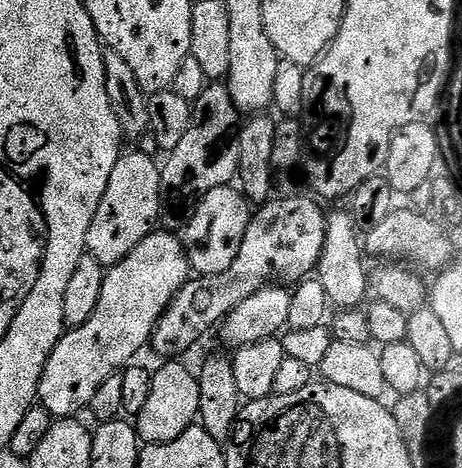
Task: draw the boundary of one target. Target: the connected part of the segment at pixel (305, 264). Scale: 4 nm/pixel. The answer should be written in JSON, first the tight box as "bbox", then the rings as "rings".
{"bbox":[151,193,328,357],"rings":[[[297,193],[276,197],[263,204],[253,214],[242,249],[238,249],[238,257],[234,257],[234,265],[230,265],[226,273],[189,278],[158,321],[152,334],[151,350],[168,355],[164,357],[184,357],[180,355],[186,354],[211,327],[212,330],[219,328],[227,315],[246,301],[246,297],[254,297],[254,293],[264,287],[295,285],[309,278],[319,268],[328,228],[326,211],[319,207],[321,204],[315,198],[312,199],[307,199],[304,193]]]}

